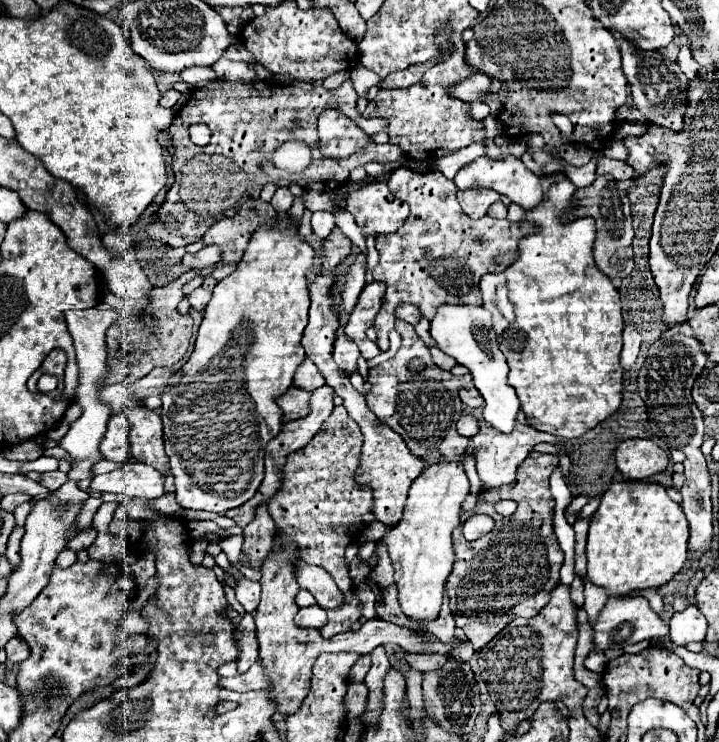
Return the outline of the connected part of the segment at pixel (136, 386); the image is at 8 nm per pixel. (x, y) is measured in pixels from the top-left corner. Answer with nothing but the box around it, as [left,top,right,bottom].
[105,369,173,415]

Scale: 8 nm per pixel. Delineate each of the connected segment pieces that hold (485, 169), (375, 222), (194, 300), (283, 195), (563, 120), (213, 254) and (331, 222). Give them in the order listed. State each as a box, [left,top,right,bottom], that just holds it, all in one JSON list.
[[455,157,543,209],[347,181,409,237],[187,289,211,311],[271,187,293,215],[551,114,573,138],[183,247,221,269],[311,211,335,239]]

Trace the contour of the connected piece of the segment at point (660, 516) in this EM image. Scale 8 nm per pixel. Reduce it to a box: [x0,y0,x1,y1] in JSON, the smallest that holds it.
[587,481,689,597]

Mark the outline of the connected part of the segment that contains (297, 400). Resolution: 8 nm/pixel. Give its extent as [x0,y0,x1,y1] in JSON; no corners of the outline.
[277,387,311,421]

